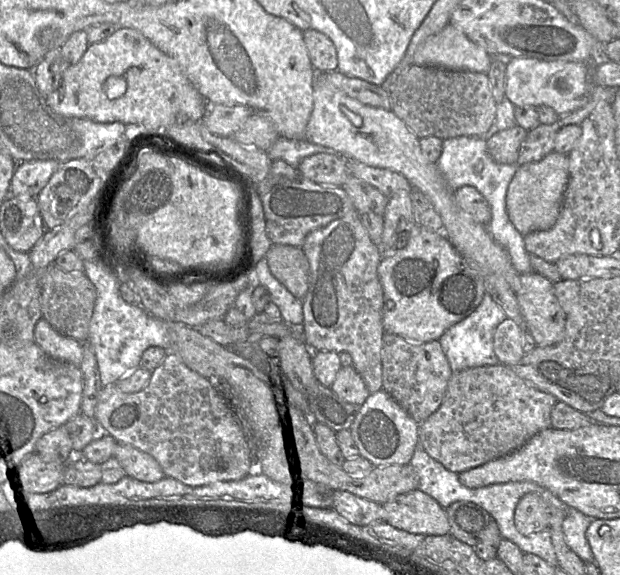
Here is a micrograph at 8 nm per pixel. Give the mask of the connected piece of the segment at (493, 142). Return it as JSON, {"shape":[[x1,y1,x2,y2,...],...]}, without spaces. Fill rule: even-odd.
{"shape":[[519,125,495,133,486,140,488,154,499,164,516,163,527,134,528,131]]}

